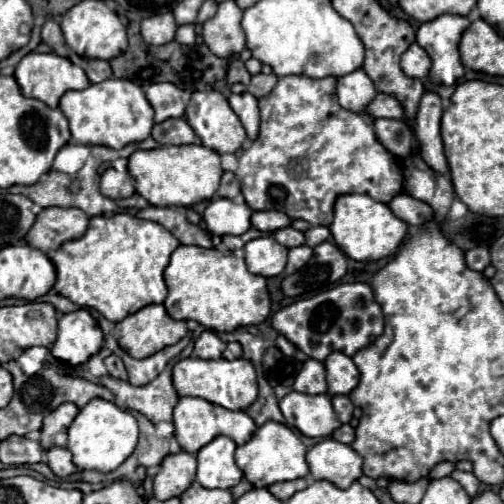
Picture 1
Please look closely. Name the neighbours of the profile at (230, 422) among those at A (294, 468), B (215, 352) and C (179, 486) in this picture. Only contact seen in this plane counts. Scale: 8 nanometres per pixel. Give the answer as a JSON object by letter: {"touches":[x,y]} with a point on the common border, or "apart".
{"A":{"touches":[250,437]},"B":"apart","C":{"touches":[189,452]}}

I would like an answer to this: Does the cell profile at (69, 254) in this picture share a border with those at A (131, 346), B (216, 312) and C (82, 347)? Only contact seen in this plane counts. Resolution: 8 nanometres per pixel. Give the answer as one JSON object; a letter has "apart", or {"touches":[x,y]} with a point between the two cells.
{"A":{"touches":[138,310]},"B":{"touches":[163,274]},"C":{"touches":[86,308]}}

